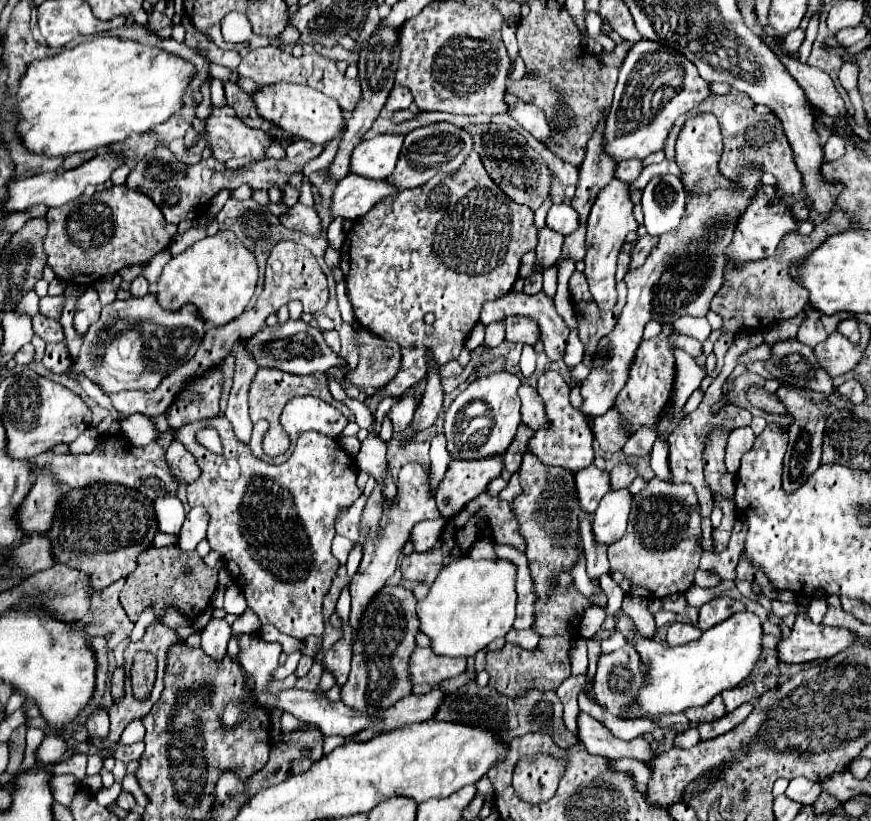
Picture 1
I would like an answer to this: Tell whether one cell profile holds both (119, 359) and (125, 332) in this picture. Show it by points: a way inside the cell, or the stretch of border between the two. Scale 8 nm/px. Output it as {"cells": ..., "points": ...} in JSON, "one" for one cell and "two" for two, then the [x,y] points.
{"cells":"one","points":[[118,359],[113,349]]}

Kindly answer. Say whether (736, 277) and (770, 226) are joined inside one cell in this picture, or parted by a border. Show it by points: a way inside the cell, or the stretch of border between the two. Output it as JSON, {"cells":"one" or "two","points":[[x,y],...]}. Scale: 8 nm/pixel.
{"cells":"two","points":[[733,266],[735,268],[743,268],[743,266],[750,262],[773,257],[778,250],[778,245],[782,242],[783,236],[797,229]]}

